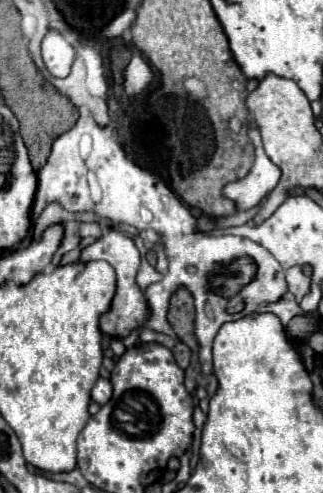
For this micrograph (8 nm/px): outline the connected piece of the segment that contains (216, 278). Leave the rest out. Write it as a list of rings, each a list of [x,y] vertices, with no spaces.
[[[239,257],[231,263],[221,263],[221,273],[207,277],[209,289],[221,297],[235,297],[247,283],[255,279],[255,261],[251,257]]]

